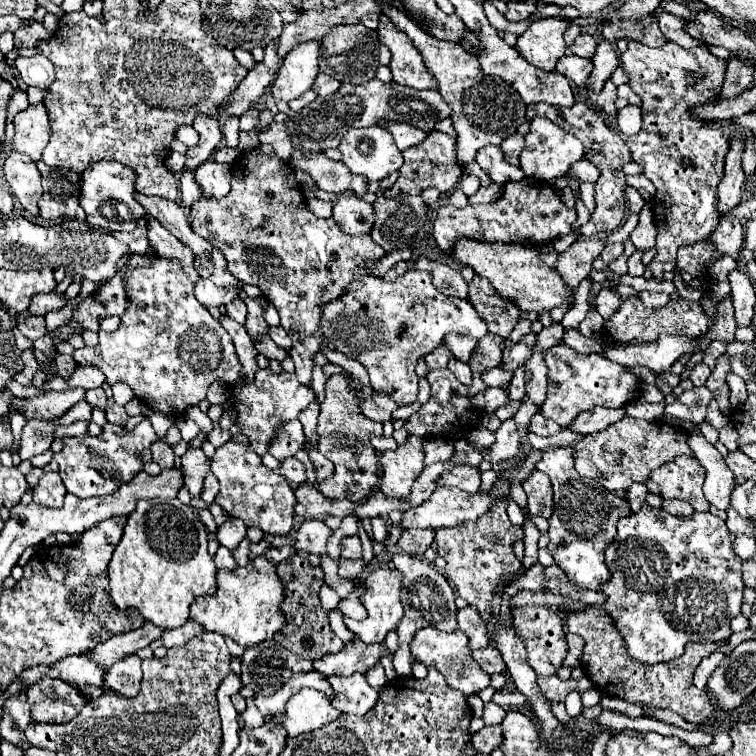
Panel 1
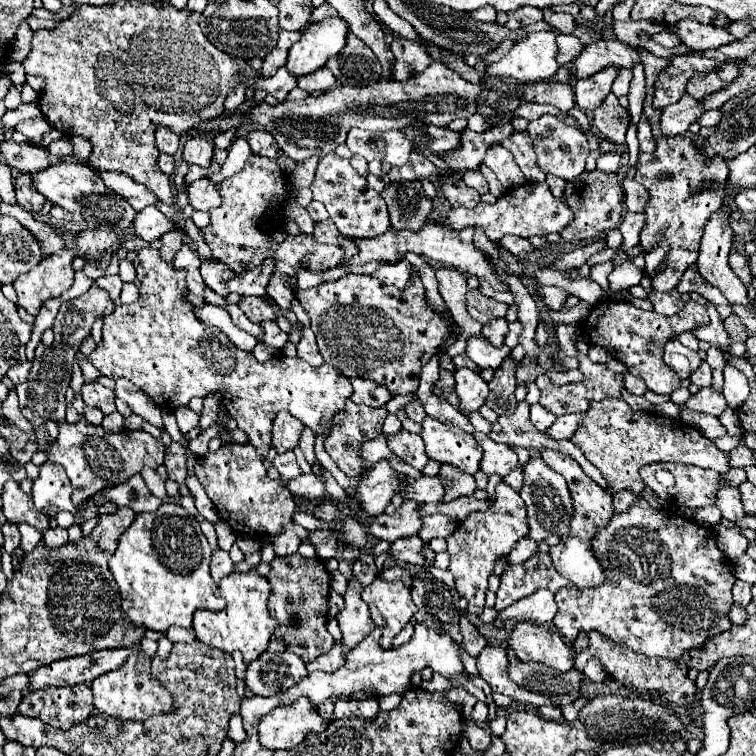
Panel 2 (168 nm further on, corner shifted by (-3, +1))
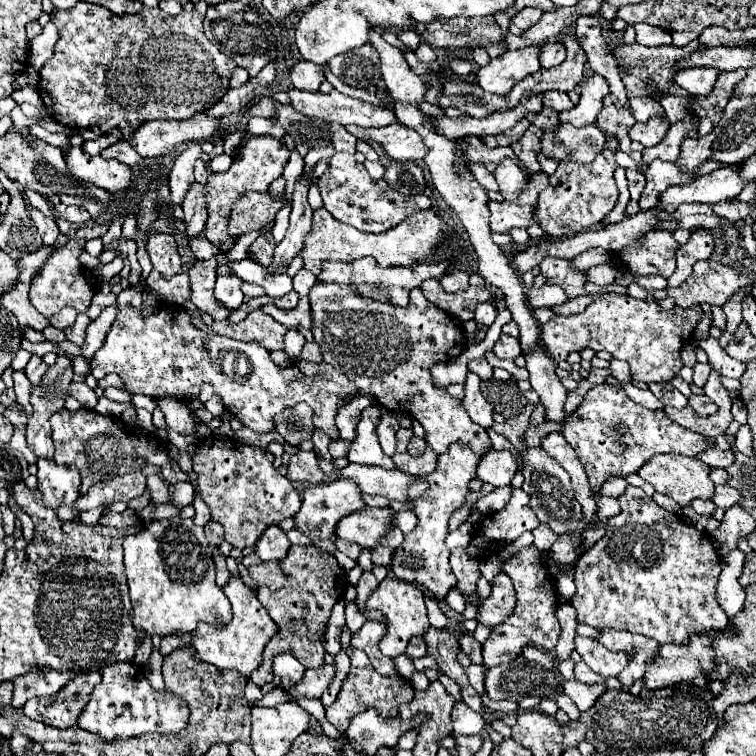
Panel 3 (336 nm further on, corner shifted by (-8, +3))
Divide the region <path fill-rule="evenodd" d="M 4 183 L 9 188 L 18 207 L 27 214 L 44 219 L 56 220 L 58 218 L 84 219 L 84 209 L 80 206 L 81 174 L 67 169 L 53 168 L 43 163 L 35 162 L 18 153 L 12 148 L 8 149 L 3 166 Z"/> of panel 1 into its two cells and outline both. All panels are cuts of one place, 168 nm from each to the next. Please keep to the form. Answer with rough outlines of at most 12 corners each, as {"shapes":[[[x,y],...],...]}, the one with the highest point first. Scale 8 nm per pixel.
{"shapes":[[[8,149],[4,183],[18,207],[39,215],[41,174],[28,155]],[[36,162],[44,219],[84,219],[81,174]]]}

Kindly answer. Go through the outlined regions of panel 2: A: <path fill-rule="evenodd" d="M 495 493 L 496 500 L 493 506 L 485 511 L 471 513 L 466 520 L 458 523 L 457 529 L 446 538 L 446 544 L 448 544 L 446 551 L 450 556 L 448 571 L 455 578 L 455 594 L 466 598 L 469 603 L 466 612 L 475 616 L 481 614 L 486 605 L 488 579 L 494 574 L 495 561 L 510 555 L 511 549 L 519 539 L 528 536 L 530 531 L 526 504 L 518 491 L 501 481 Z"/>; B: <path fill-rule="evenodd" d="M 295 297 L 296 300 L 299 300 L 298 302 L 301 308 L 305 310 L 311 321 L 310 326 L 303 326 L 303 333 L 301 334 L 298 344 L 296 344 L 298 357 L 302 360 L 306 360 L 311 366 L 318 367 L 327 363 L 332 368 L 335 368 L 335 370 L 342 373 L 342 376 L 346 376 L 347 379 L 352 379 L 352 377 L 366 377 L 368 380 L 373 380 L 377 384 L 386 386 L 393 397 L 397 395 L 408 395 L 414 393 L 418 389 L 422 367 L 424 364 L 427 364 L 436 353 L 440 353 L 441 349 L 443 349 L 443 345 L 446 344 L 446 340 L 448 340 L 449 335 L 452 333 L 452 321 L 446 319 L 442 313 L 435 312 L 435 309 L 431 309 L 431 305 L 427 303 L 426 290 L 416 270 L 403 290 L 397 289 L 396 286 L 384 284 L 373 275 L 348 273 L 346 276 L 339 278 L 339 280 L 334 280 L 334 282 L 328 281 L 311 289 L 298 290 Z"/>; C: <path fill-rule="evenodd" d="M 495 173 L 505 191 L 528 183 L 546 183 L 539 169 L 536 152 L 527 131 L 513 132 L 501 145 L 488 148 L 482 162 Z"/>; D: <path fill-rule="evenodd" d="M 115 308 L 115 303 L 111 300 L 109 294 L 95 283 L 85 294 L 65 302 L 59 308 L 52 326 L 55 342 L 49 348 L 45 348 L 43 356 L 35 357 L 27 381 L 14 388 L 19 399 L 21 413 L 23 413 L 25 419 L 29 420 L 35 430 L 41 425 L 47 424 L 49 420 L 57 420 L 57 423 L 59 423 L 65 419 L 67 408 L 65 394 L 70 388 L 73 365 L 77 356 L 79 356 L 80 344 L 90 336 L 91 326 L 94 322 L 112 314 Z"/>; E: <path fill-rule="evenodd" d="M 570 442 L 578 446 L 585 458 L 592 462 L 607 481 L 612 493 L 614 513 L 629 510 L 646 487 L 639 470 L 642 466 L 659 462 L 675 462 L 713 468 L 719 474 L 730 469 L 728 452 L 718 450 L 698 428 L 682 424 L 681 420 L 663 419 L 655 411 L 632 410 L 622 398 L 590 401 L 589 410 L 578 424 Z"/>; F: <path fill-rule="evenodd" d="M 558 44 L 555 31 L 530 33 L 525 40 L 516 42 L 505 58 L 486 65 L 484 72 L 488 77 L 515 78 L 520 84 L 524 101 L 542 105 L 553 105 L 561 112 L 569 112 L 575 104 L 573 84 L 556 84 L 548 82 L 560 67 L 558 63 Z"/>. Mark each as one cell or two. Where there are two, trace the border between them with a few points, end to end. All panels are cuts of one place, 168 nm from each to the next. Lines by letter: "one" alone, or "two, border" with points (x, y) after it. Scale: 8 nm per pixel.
A: one
B: two, border (310, 326), (310, 330), (315, 337), (316, 346), (324, 362)
C: two, border (500, 145), (512, 155), (514, 162), (527, 181)
D: one
E: two, border (612, 493), (620, 489), (626, 489), (639, 494)
F: two, border (547, 81), (540, 80), (520, 84)

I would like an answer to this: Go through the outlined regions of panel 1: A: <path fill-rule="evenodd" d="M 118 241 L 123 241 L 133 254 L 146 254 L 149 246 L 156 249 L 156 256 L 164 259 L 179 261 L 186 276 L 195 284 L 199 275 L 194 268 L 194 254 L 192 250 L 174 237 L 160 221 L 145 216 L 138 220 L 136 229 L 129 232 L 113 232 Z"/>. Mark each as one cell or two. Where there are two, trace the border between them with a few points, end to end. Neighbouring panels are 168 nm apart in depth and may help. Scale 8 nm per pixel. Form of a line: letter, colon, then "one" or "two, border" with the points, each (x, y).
A: two, border (145, 217), (146, 235), (149, 245)

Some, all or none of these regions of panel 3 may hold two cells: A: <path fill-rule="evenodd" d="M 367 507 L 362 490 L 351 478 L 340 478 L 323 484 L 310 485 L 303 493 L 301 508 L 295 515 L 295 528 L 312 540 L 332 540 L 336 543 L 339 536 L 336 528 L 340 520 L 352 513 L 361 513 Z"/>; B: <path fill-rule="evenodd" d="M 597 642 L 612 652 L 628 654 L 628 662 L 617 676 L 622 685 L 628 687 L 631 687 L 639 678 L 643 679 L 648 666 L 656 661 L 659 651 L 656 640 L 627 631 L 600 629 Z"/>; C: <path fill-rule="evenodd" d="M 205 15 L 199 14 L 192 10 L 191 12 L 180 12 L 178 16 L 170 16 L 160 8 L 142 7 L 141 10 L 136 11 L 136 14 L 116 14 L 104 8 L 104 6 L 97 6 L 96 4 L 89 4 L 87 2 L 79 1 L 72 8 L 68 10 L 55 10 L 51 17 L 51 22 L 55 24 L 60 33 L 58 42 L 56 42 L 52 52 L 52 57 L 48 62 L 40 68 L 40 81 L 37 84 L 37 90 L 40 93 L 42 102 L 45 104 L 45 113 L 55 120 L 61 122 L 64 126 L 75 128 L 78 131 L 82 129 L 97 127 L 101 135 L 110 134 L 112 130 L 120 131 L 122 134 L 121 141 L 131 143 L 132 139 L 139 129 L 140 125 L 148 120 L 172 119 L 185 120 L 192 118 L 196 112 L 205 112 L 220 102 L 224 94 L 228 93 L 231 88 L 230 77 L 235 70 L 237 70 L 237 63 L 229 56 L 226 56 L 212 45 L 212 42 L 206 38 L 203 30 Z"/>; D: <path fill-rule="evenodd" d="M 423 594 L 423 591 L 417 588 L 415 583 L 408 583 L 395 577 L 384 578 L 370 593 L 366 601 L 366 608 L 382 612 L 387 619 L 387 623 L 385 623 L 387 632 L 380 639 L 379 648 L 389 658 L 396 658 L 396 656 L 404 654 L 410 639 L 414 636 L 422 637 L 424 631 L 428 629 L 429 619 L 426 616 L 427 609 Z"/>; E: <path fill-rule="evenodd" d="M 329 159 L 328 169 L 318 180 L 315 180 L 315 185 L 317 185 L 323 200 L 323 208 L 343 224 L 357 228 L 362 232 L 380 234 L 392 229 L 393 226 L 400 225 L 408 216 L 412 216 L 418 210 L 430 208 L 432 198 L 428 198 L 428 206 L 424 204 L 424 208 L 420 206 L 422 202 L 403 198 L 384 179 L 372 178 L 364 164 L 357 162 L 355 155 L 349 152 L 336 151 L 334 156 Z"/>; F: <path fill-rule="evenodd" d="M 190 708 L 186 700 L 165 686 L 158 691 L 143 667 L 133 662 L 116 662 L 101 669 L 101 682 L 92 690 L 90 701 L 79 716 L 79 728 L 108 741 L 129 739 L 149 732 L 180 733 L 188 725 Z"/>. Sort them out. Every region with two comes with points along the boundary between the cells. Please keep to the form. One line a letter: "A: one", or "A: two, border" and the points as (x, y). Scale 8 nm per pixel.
A: one
B: one
C: one
D: one
E: one
F: one

